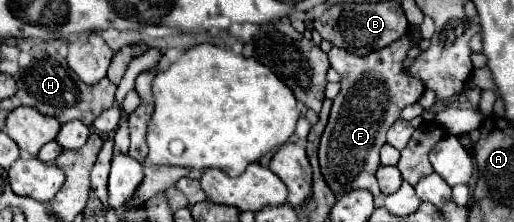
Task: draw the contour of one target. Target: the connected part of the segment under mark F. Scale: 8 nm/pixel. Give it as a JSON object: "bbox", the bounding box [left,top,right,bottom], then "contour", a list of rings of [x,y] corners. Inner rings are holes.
{"bbox":[319,37,425,201],"contour":[[[403,37],[367,57],[357,57],[337,47],[327,53],[331,67],[341,75],[341,91],[333,101],[329,123],[321,137],[319,163],[321,173],[335,195],[343,195],[351,189],[369,189],[377,201],[381,199],[383,193],[379,191],[375,171],[379,167],[379,149],[385,143],[385,133],[399,119],[399,111],[405,105],[417,103],[425,91],[423,83],[407,77],[407,71],[401,65],[409,49],[409,39]]]}

